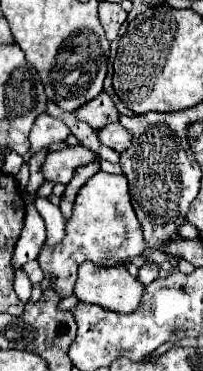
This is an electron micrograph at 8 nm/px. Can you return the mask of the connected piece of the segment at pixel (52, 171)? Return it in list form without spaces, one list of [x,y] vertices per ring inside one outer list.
[[[63,147],[59,151],[49,151],[41,165],[43,179],[53,185],[57,185],[57,183],[67,185],[77,167],[91,163],[95,159],[97,159],[97,155],[93,151],[89,151],[87,147]]]

